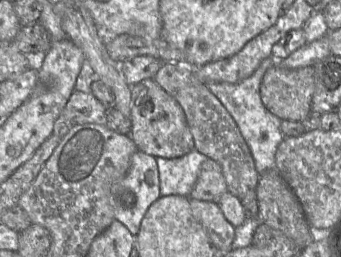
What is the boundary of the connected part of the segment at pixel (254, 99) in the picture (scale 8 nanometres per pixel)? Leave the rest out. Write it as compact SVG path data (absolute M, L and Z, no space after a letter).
M268 57L261 63L252 76L240 83L213 82L206 84L236 122L251 151L256 170L260 175L266 170L277 170L275 155L279 144L285 138L280 129L282 120L265 108L260 96L263 76L266 70L273 65L277 65L276 60Z

